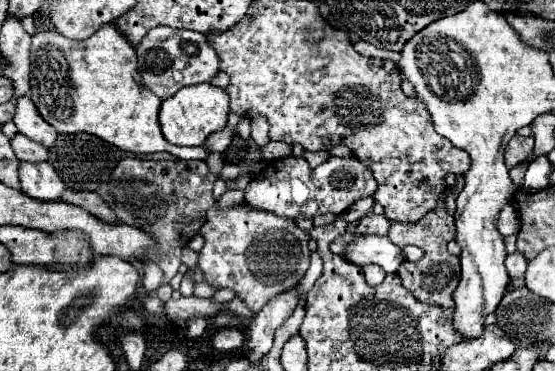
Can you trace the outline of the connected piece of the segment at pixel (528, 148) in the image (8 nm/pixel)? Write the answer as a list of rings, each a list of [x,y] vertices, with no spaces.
[[[514,136],[512,144],[508,144],[506,150],[506,162],[508,168],[526,162],[532,158],[532,148],[534,148],[534,138],[522,138],[522,136]]]

